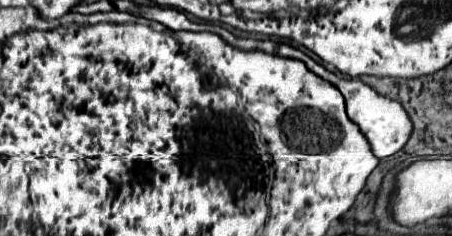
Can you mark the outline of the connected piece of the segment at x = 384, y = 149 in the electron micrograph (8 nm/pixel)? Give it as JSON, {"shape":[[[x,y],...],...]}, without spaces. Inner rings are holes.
{"shape":[[[281,44],[281,46],[277,48],[277,54],[279,54],[279,56],[285,56],[285,58],[301,60],[311,72],[315,72],[317,76],[321,76],[323,80],[331,82],[335,88],[341,90],[341,94],[343,94],[343,98],[345,98],[345,104],[347,104],[347,116],[365,132],[365,136],[367,136],[367,140],[369,140],[369,144],[371,144],[371,150],[373,150],[373,154],[375,154],[377,158],[389,158],[389,156],[393,156],[395,152],[399,152],[399,150],[407,144],[407,140],[409,140],[409,136],[411,136],[411,132],[413,132],[413,124],[411,124],[411,118],[407,116],[407,112],[403,110],[403,106],[401,106],[397,100],[391,100],[391,98],[375,92],[371,86],[367,86],[367,84],[361,82],[361,80],[337,78],[335,74],[327,72],[321,64],[317,64],[311,56],[307,56],[305,52],[301,52],[301,50],[297,50],[297,48],[289,46],[289,44]]]}

